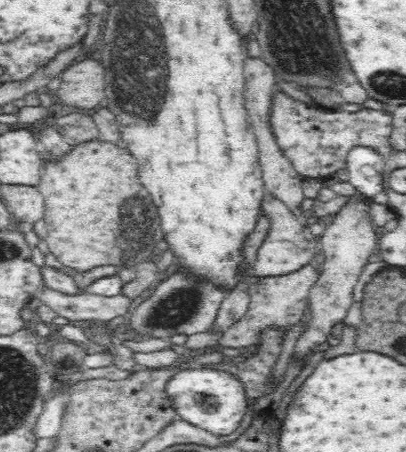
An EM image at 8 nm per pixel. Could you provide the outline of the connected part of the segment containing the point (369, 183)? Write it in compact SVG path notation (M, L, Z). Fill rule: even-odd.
M366 146L353 147L347 155L347 169L350 185L356 189L359 196L372 199L377 193L382 193L382 167L385 161L375 149Z

